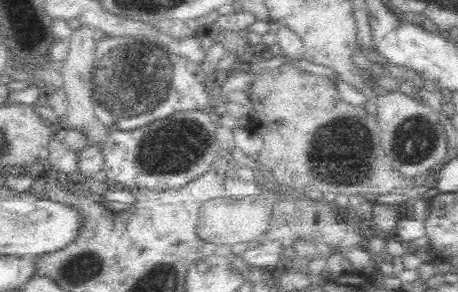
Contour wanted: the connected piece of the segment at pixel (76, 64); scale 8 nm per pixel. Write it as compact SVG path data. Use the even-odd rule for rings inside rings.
M83 27L74 32L71 39L70 53L68 59L58 68L63 78L63 86L67 95L67 111L63 116L64 122L60 130L76 130L90 146L101 146L108 137L109 129L106 124L97 116L93 99L94 87L92 76L92 65L94 60L95 46L97 45L98 35L94 35L88 27Z

